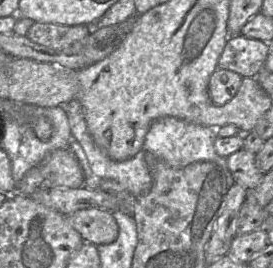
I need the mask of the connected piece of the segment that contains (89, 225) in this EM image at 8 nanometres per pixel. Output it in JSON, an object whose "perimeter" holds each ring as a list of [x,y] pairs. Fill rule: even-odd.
{"perimeter":[[[81,209],[67,215],[67,219],[84,241],[95,246],[112,243],[118,236],[118,224],[110,211]]]}

